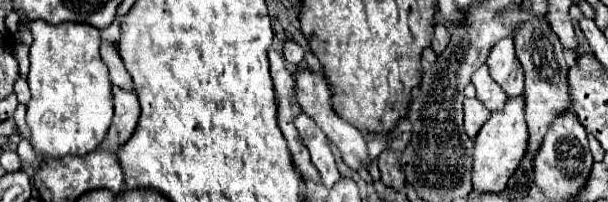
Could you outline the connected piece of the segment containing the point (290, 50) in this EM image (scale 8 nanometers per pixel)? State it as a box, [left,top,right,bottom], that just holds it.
[283,41,303,65]

